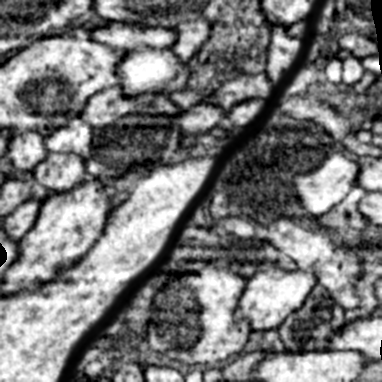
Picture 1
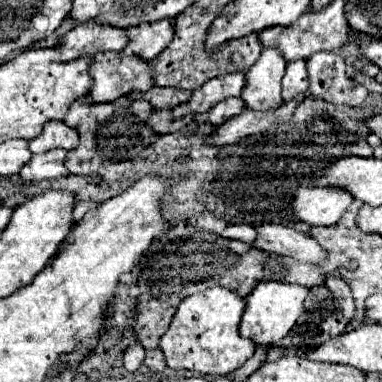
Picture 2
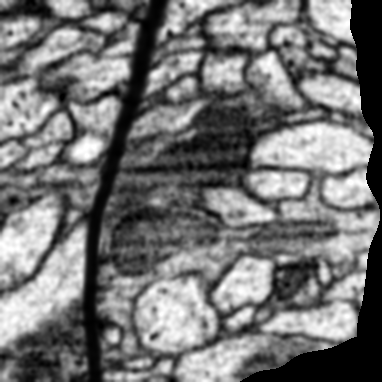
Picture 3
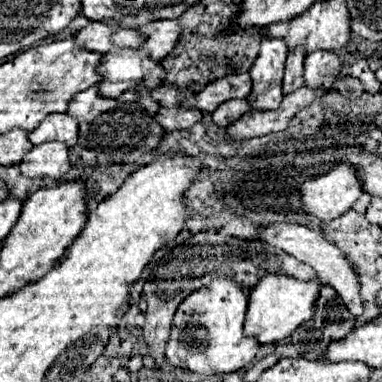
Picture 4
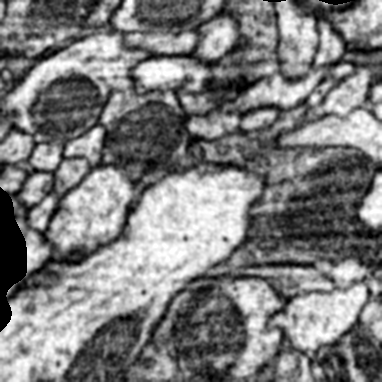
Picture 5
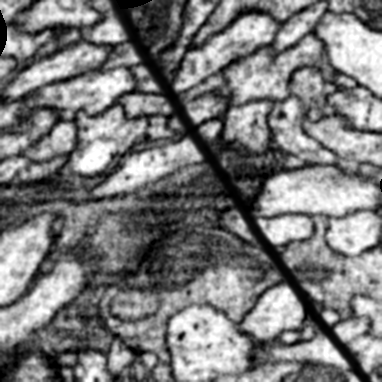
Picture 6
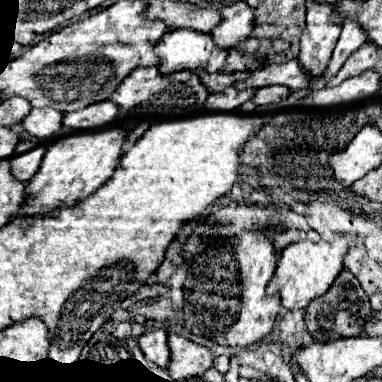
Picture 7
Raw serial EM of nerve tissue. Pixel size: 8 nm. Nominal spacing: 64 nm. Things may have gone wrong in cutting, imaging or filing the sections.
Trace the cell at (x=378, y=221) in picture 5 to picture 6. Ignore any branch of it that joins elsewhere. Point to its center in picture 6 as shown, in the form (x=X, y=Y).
(x=280, y=232)

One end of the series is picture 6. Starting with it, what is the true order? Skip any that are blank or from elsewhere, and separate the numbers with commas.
6, 3, 2, 4, 1, 7, 5

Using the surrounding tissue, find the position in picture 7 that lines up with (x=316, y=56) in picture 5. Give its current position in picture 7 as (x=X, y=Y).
(x=339, y=39)

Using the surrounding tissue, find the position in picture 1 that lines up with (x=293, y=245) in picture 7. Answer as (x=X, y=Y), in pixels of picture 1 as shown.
(x=264, y=270)

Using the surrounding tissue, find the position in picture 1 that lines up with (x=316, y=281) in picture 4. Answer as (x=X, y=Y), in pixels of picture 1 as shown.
(x=304, y=277)

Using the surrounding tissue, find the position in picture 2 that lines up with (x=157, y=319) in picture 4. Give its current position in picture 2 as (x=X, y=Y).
(x=155, y=317)

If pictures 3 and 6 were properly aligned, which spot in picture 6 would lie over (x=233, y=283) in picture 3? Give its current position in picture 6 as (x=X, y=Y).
(x=267, y=306)

